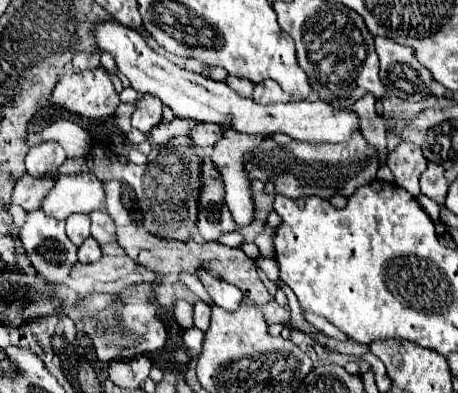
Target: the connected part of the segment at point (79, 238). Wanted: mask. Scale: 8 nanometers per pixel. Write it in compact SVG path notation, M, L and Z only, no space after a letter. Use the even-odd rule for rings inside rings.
M70 214L66 218L66 234L76 246L80 246L90 236L90 218L88 218L88 214Z

